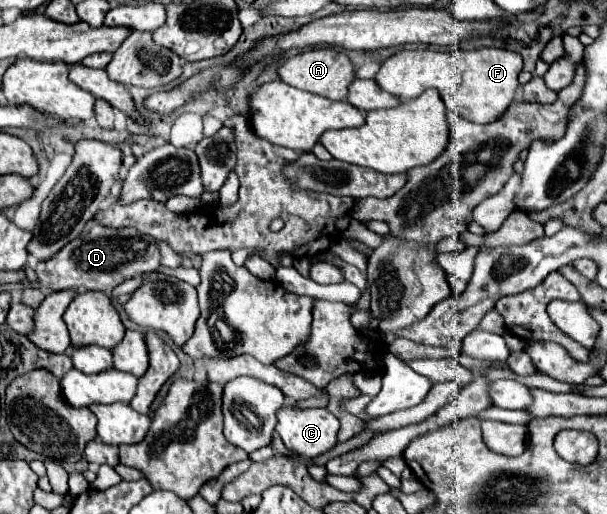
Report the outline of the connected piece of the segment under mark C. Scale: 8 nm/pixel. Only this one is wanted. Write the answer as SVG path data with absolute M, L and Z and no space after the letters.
M284 405L276 413L276 431L288 449L304 457L318 457L336 445L338 419L328 409L298 409Z

